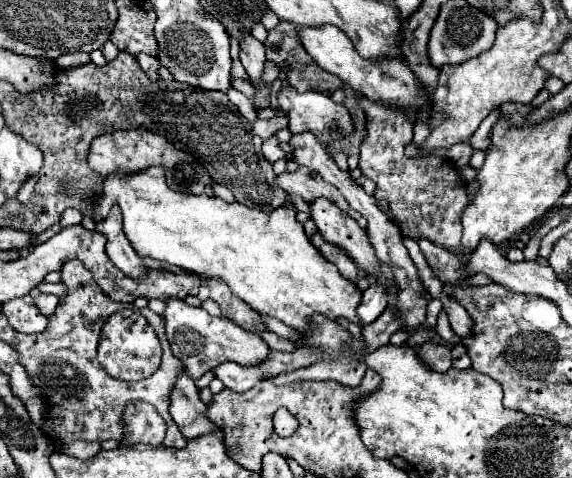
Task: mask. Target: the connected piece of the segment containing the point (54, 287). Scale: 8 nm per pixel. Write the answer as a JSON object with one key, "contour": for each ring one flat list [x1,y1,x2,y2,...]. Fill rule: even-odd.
{"contour":[[44,281,44,283,40,283,38,289,40,289,42,293,52,293,52,295,56,295,56,297,60,297,60,299,62,299,64,293,66,293,66,285,64,285,64,283,60,285,60,283,46,283,46,281]]}

